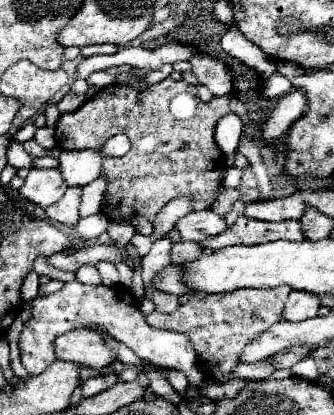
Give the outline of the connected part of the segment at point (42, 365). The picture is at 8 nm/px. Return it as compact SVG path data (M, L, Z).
M78 281L64 285L58 293L32 299L32 319L24 325L20 333L20 359L24 369L30 375L40 375L56 357L54 357L54 339L66 331L78 327L90 327L92 323L102 325L108 335L116 341L128 345L140 359L154 363L156 367L170 367L186 373L192 387L202 385L202 373L194 369L194 349L190 339L184 333L156 329L146 323L136 299L124 287L106 287L106 285L82 285Z

